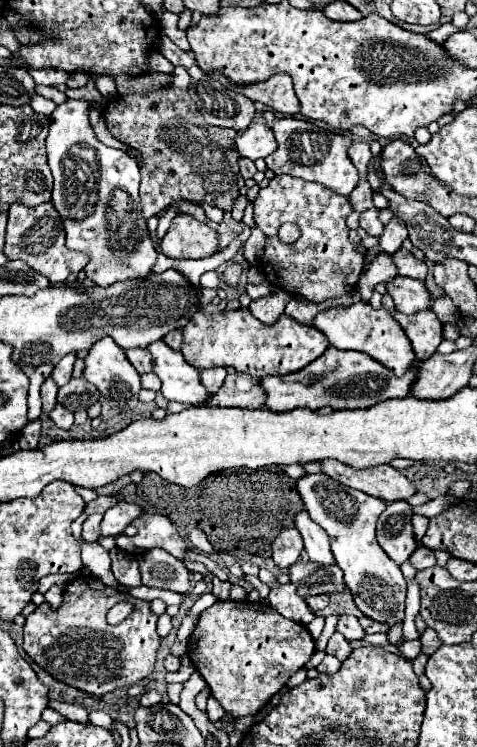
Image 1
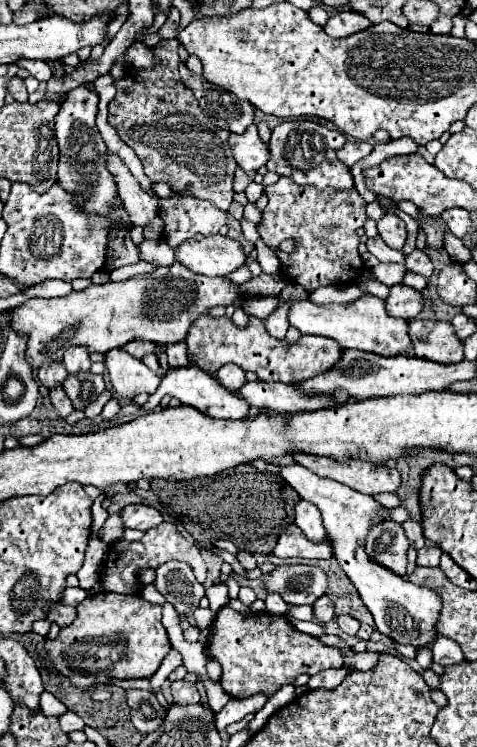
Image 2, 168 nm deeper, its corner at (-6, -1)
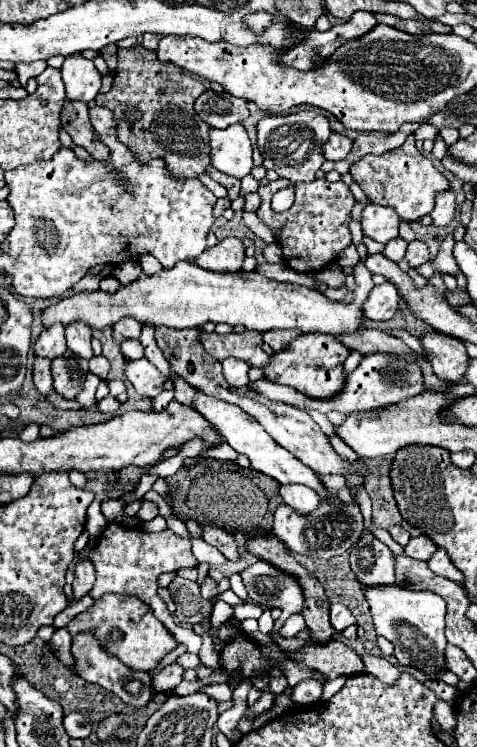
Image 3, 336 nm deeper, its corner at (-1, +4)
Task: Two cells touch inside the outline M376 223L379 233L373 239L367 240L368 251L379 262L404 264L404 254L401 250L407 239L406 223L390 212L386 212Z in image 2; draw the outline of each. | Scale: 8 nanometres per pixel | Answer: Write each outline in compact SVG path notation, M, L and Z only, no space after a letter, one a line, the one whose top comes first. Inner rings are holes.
M386 212L376 223L378 234L386 245L391 249L402 250L407 239L406 223L390 212Z
M379 234L373 239L368 239L366 246L369 252L371 252L382 263L397 263L404 264L404 254L401 250L391 249L386 245L385 241Z

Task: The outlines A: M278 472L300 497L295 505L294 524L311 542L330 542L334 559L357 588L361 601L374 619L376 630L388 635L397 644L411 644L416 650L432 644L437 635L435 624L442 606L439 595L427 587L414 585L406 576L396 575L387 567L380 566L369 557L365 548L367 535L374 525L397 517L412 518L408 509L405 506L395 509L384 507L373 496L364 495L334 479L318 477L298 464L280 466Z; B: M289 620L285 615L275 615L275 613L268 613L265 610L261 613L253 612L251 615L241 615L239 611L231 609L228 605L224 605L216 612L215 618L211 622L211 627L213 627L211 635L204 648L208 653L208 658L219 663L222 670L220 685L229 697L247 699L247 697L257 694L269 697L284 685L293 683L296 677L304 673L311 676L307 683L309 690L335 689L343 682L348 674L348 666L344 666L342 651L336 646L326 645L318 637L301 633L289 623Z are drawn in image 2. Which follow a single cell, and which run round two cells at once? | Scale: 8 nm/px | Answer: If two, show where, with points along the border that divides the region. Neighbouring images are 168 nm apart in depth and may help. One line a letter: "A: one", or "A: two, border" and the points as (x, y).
A: two, border (300, 500), (309, 500), (318, 509), (327, 539)
B: two, border (344, 666), (329, 667), (311, 676)

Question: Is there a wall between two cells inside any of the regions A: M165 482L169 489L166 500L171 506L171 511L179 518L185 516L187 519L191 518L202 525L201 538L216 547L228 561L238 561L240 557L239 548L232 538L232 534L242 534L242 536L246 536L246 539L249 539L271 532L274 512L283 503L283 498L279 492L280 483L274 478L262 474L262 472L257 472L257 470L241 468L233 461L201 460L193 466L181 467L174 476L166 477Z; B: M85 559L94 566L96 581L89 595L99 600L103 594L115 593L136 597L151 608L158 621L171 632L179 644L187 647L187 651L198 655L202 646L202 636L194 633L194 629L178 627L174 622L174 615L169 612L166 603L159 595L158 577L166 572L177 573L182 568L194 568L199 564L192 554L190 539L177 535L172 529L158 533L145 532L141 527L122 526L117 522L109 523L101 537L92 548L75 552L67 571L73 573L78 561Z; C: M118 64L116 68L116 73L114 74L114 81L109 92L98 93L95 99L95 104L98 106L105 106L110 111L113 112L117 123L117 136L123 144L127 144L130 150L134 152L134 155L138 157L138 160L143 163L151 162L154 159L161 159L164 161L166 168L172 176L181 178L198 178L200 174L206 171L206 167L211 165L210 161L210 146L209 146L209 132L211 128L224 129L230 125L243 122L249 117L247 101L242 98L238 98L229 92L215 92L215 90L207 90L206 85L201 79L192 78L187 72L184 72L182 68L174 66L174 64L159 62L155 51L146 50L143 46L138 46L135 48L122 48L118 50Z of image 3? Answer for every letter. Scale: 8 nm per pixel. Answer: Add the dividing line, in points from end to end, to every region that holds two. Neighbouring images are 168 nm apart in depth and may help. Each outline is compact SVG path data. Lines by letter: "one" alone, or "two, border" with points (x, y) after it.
A: two, border (202, 526), (208, 524), (221, 527), (231, 535)
B: one
C: two, border (206, 88), (197, 97), (192, 106), (193, 110), (211, 127)

